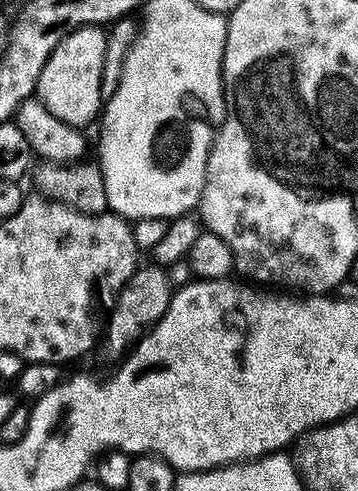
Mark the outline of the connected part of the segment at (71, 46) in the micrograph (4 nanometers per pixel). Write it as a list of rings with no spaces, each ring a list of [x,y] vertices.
[[[81,27],[67,37],[50,54],[37,89],[38,99],[61,122],[83,128],[91,119],[98,117],[101,105],[101,66],[105,66],[107,34],[102,27]]]

